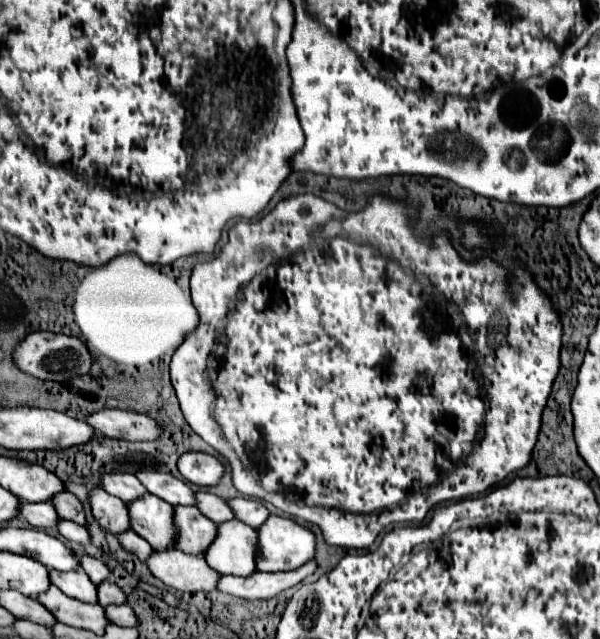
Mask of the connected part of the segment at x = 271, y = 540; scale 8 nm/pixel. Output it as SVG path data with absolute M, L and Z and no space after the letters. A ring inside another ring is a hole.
M270 515L268 521L258 529L258 571L292 571L312 561L316 555L316 537L310 529L298 525L292 519Z

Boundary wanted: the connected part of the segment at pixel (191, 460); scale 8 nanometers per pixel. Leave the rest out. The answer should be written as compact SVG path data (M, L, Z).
M184 453L178 461L178 469L182 477L200 487L216 485L224 475L224 463L208 453Z

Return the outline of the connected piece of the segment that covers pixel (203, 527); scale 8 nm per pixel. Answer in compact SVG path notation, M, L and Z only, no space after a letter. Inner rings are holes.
M176 507L176 521L176 527L180 529L176 549L190 555L204 555L204 549L208 549L216 539L218 525L204 517L196 507Z

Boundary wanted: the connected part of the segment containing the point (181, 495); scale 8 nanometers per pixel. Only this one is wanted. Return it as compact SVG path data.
M156 471L136 473L136 477L144 481L144 485L152 495L164 499L170 505L196 505L194 489L182 479L176 479L166 473L156 473Z

